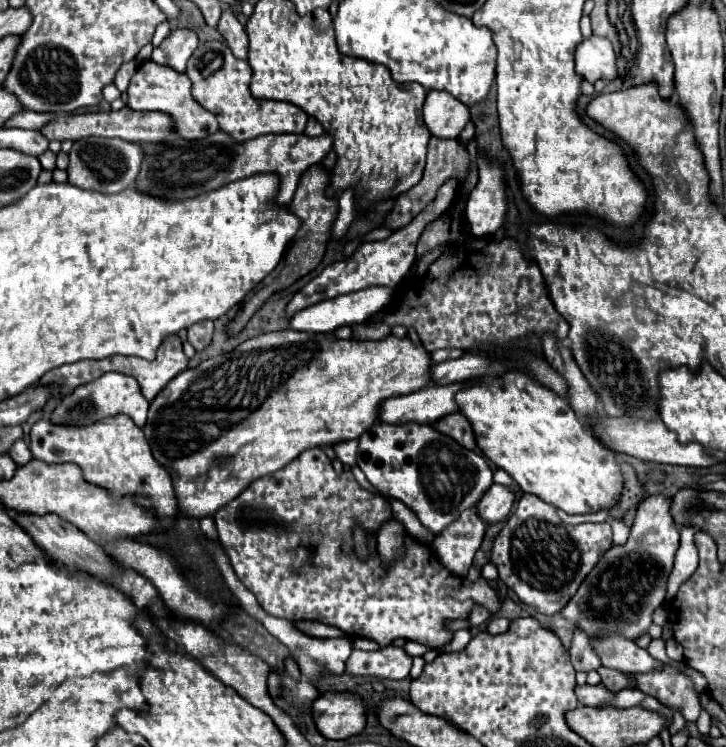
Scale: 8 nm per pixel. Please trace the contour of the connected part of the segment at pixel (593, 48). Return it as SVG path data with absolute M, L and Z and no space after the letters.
M590 36L582 40L582 44L576 50L576 72L592 84L596 80L616 80L618 68L612 42L602 36Z

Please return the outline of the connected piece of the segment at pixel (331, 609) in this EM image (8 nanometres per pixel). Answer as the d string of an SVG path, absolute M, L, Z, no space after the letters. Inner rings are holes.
M320 448L306 450L286 468L258 478L214 516L218 538L238 580L270 616L292 622L316 620L348 636L374 640L378 646L388 646L398 638L442 646L452 638L444 630L444 620L466 618L472 604L482 604L492 614L498 612L498 594L484 578L468 582L450 574L430 548L414 540L406 544L406 556L386 572L378 556L368 556L368 562L362 564L354 554L352 526L358 522L374 532L390 518L388 500L364 490L352 472L336 476L332 462ZM230 520L236 522L236 528L228 528ZM306 534L314 542L318 570L294 574L290 562L294 562L298 542L306 542Z

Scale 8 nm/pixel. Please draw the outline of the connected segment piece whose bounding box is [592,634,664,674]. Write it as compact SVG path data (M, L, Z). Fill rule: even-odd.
M616 634L614 638L602 638L602 642L592 640L592 646L598 652L602 666L620 670L624 674L644 674L644 672L660 670L664 666L664 662L652 658L636 642L630 642L628 638Z

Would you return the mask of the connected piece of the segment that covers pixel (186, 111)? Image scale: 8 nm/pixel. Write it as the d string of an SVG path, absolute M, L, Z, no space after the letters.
M146 60L138 66L136 74L130 80L128 86L128 106L132 110L158 110L158 112L166 112L172 116L176 132L182 138L188 140L198 140L198 138L206 138L206 134L212 134L214 130L218 130L218 120L214 118L214 114L206 112L192 96L192 86L190 86L190 78L184 72L176 72L170 66L162 66L156 64L152 60Z

